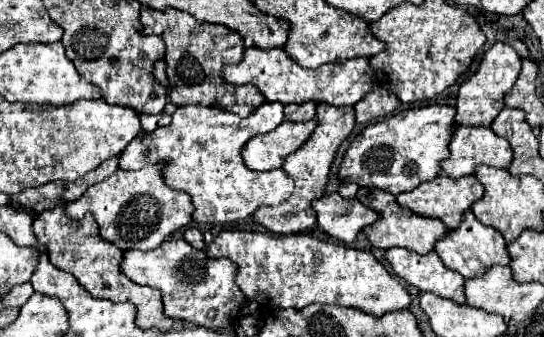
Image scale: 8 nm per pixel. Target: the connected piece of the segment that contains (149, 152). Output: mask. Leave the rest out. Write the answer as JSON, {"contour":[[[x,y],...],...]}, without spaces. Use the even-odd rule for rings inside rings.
{"contour":[[[263,103],[249,117],[221,111],[221,107],[187,105],[173,113],[173,121],[167,127],[159,127],[153,133],[141,131],[119,159],[119,169],[141,169],[143,163],[165,163],[163,179],[169,187],[191,195],[197,223],[229,223],[253,215],[259,207],[277,205],[293,193],[293,181],[281,169],[265,173],[249,171],[241,159],[241,147],[253,135],[269,133],[283,121],[281,103]]]}

